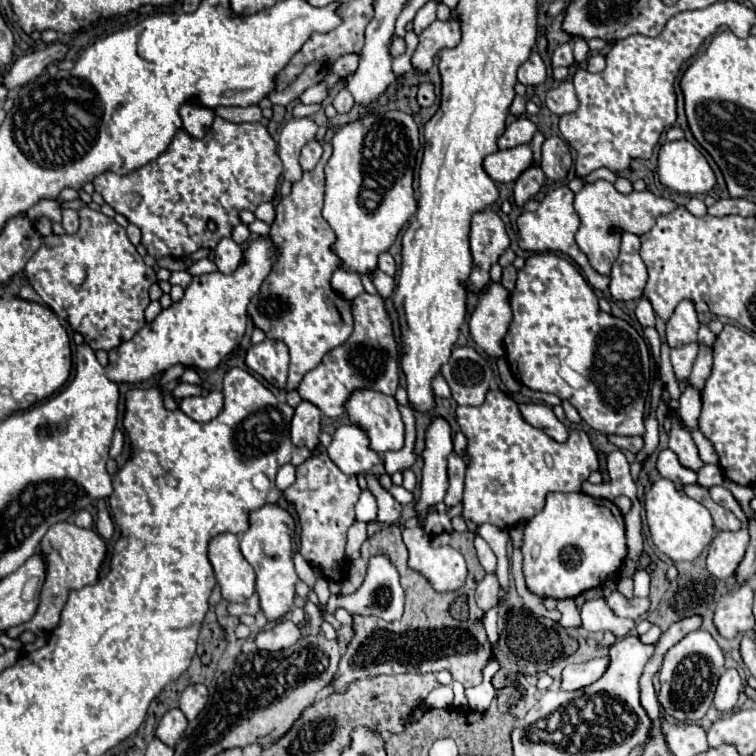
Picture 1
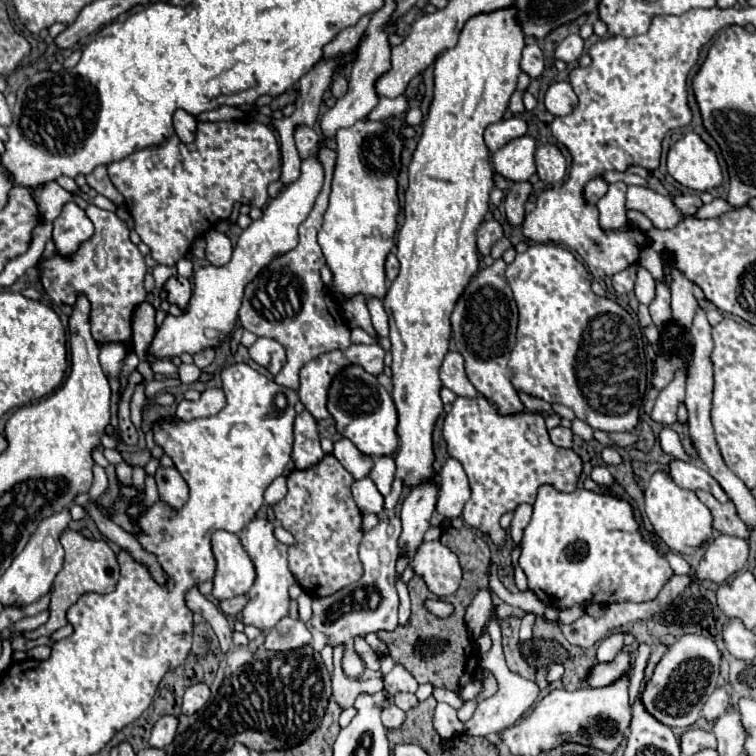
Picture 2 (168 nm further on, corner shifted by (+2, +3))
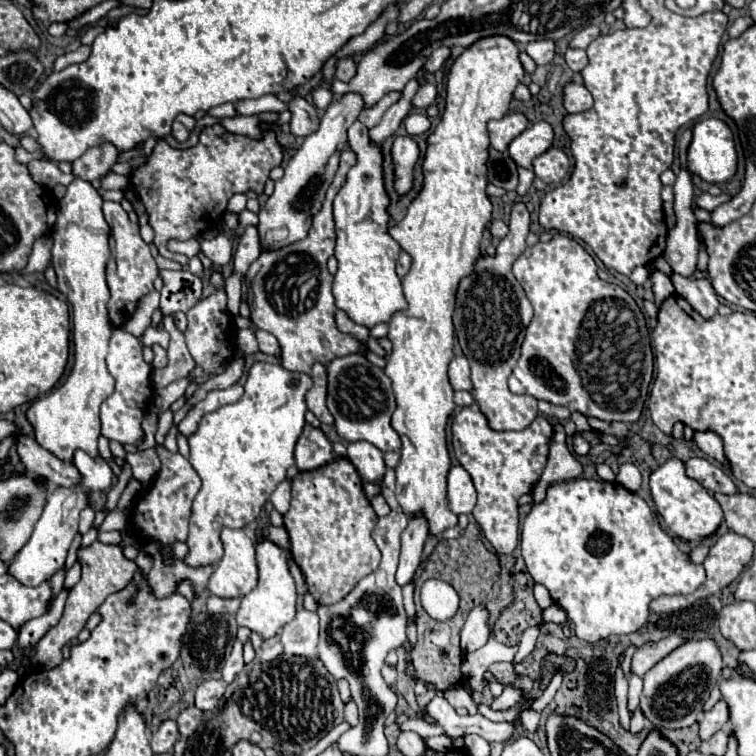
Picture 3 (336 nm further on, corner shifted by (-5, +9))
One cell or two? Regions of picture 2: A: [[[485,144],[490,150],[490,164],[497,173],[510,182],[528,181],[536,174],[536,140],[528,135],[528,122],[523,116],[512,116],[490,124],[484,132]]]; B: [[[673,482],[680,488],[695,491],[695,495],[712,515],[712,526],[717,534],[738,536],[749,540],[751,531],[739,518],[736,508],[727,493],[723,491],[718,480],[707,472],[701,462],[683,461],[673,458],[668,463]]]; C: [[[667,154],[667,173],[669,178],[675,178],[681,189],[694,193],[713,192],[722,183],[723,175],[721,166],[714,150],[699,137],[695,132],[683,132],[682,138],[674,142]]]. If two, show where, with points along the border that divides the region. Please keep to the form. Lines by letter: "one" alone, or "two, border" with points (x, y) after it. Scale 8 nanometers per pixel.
A: two, border (527, 135), (515, 137), (490, 153)
B: two, border (695, 491), (703, 489), (719, 501), (729, 501)
C: one

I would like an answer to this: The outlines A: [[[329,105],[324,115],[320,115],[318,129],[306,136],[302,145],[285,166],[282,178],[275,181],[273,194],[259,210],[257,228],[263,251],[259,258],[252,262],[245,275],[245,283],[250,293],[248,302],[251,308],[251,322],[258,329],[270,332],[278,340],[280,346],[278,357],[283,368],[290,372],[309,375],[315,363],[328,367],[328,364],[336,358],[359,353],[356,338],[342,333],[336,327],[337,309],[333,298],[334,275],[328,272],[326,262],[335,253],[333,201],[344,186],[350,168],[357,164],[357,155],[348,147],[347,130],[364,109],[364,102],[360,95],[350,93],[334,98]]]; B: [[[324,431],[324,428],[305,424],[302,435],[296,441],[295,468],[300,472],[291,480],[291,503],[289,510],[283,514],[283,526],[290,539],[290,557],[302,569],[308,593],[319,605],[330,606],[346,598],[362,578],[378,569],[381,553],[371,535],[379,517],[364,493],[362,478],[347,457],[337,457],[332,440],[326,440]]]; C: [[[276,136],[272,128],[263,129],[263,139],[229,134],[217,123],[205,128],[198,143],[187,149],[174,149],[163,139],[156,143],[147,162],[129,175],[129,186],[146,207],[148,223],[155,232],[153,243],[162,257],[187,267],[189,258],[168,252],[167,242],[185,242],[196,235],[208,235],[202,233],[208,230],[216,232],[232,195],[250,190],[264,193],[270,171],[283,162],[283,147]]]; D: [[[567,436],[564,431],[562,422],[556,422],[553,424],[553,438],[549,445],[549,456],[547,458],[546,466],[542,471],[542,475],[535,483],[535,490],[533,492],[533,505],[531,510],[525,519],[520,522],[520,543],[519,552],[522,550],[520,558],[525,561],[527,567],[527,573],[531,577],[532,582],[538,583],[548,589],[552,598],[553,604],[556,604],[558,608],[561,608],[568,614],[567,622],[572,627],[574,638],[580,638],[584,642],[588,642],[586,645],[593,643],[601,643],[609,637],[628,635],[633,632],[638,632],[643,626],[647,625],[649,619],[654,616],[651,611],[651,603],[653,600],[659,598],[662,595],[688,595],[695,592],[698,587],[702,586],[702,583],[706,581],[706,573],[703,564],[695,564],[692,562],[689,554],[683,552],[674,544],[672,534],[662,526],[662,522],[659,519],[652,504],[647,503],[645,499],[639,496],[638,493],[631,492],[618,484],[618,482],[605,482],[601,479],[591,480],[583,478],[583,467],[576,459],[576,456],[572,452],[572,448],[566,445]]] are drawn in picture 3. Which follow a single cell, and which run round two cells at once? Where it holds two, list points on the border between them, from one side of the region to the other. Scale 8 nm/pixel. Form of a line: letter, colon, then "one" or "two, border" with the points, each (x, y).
A: two, border (347, 145), (339, 153), (337, 170), (305, 236), (278, 249), (263, 249)
B: two, border (336, 457), (324, 465), (300, 472)
C: one
D: two, border (580, 477), (556, 481), (545, 491), (545, 495), (540, 501), (533, 503)

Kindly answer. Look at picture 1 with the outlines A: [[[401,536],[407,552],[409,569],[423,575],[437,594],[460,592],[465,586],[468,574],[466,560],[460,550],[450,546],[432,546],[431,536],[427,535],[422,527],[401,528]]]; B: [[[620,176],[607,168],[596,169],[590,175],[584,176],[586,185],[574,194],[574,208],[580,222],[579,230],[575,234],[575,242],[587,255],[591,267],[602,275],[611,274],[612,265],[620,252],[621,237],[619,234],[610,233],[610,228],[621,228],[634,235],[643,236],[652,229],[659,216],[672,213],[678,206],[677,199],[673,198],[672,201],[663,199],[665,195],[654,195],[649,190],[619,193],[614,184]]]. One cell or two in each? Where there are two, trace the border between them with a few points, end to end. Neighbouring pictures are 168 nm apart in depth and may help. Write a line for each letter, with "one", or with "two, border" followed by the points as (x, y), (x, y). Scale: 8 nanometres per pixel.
A: one
B: two, border (586, 183), (603, 178), (613, 184)

